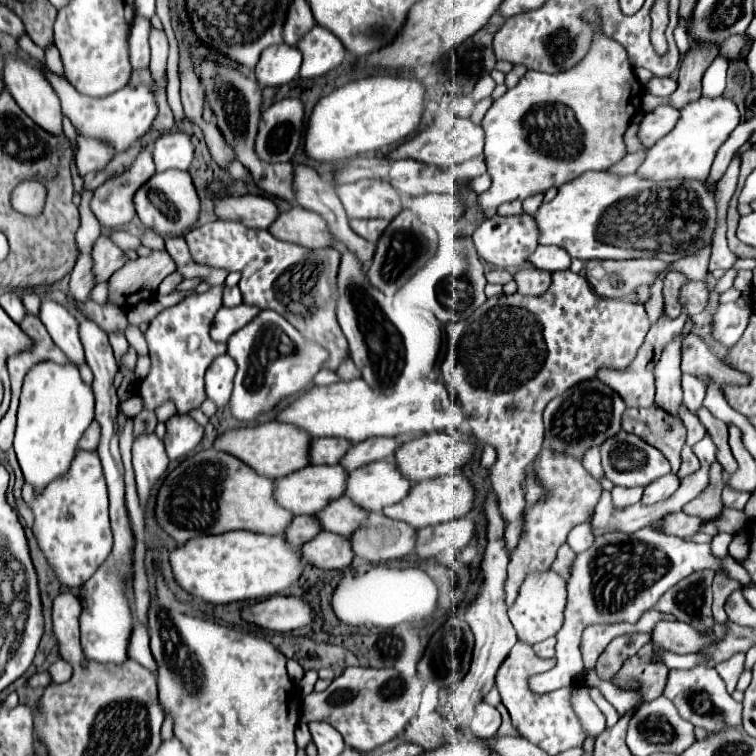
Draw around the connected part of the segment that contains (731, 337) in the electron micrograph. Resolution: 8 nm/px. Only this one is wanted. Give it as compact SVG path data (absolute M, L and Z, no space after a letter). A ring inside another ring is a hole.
M737 302L721 304L713 322L717 340L721 340L725 346L733 346L743 336L751 316L753 316L751 306L739 306Z

